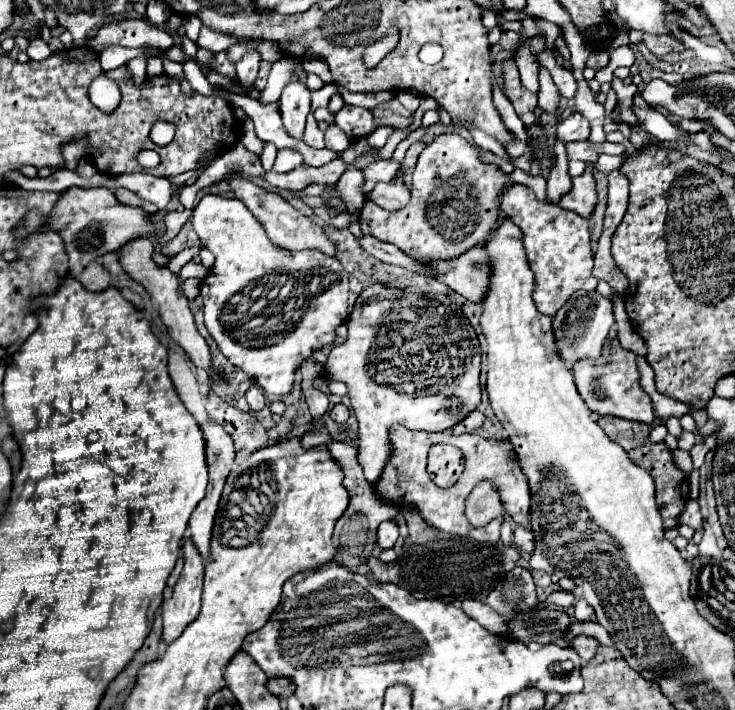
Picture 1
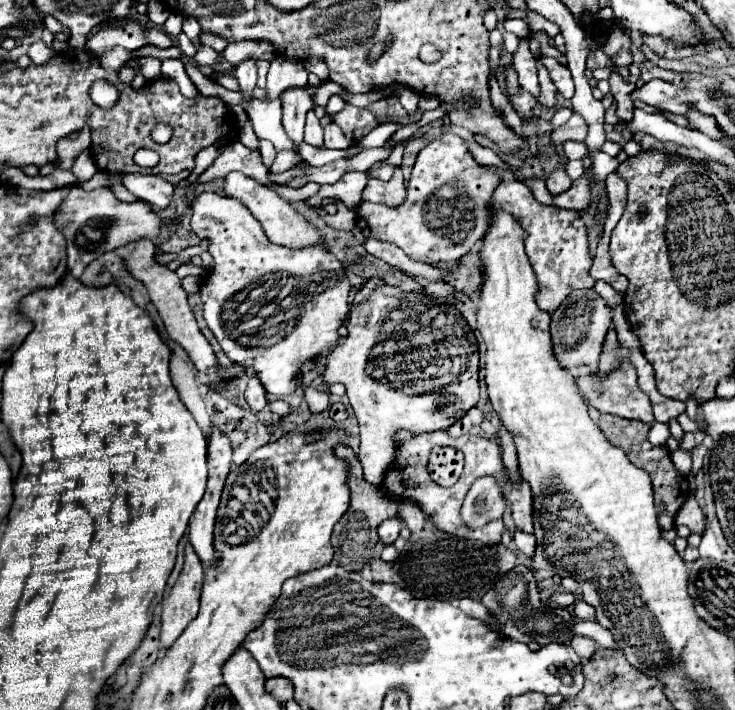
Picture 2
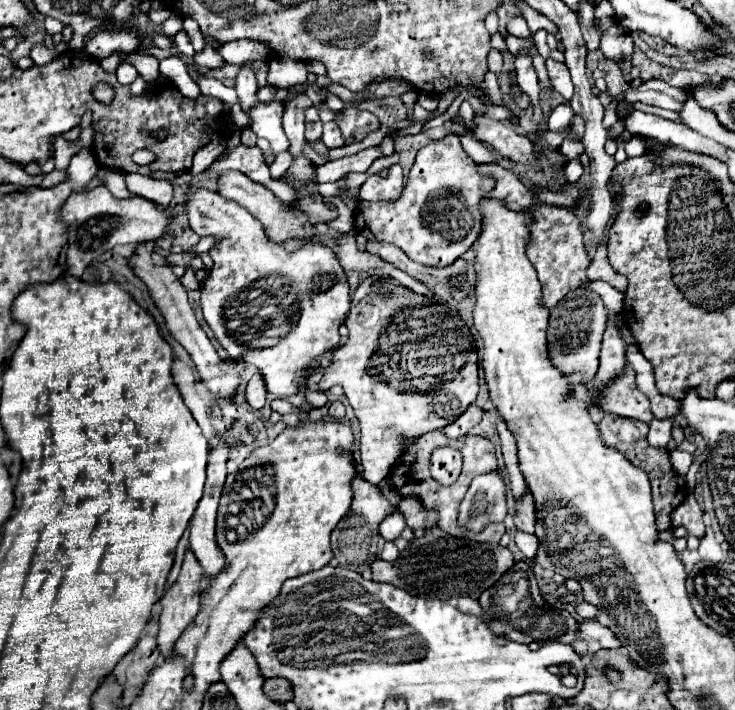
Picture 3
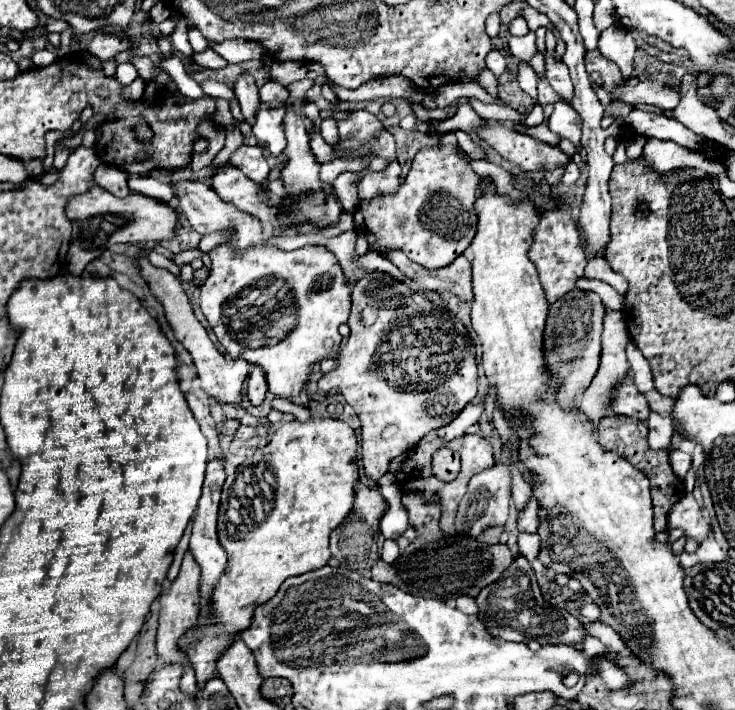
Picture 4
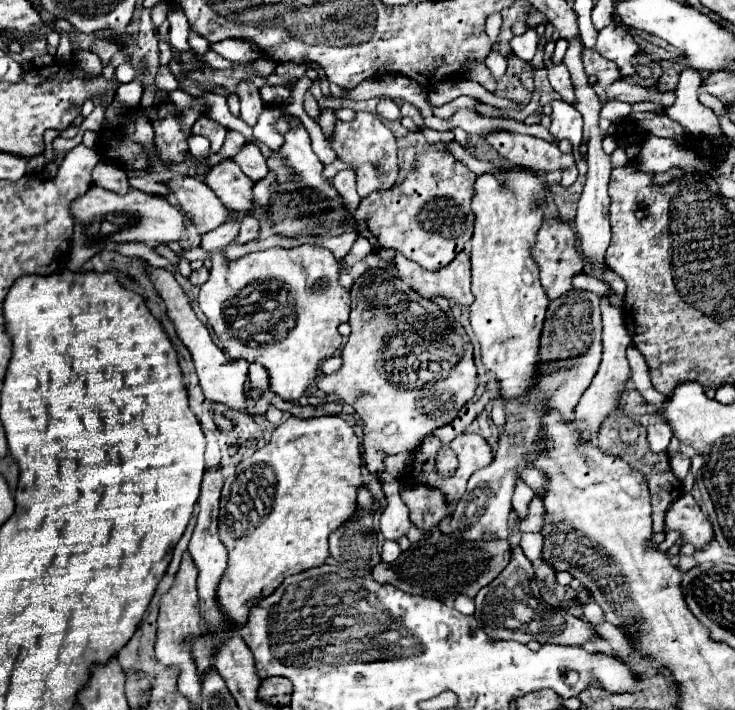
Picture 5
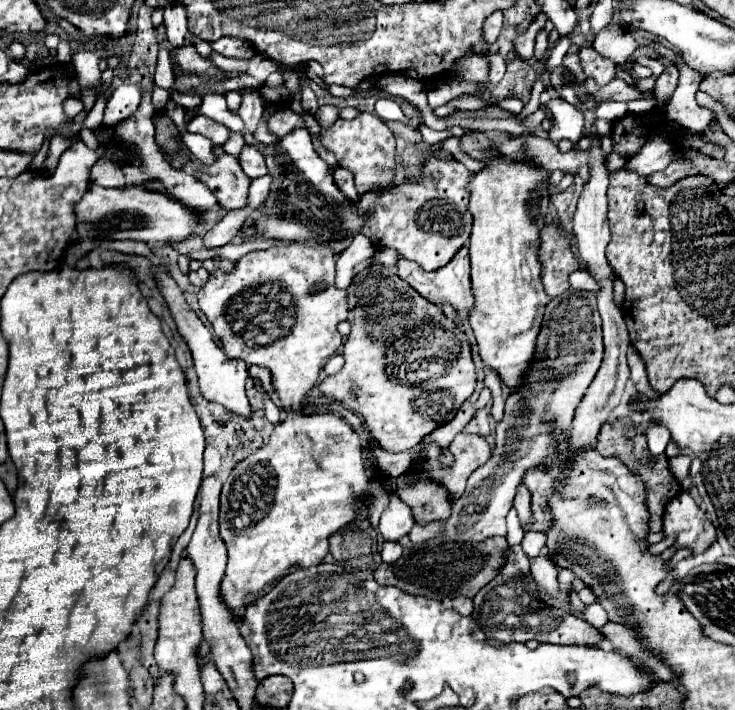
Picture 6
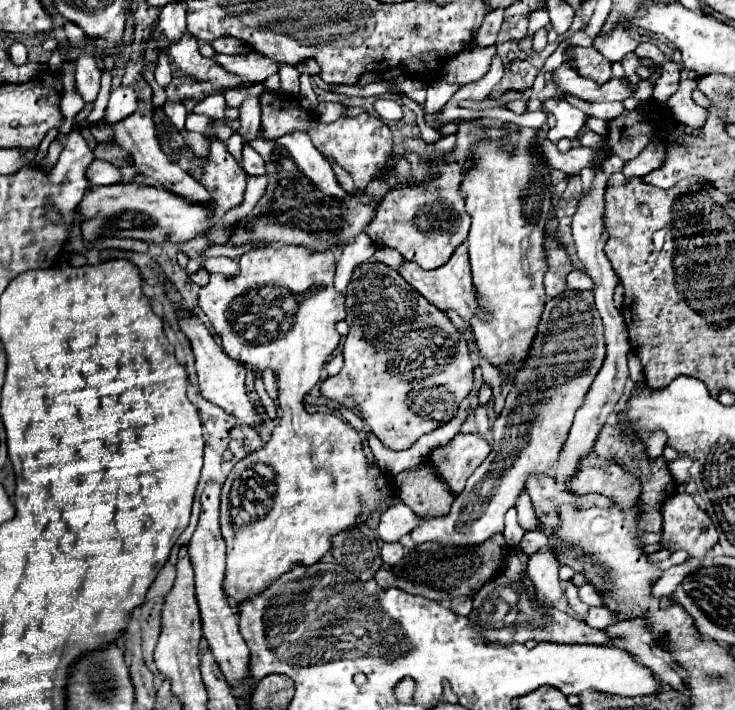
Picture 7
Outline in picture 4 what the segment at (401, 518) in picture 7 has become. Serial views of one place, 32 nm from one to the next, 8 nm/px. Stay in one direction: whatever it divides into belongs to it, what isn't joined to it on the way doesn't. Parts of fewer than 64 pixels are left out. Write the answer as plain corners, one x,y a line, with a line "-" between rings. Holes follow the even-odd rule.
390,472
380,476
378,486
380,486
380,492
382,492
384,500
388,502
388,508
386,508
384,516
380,518
380,532
384,534
384,538
396,540
410,526
408,524
408,512
404,512
406,508
404,508
404,504
400,500
402,492
400,492
400,488
392,486
392,474

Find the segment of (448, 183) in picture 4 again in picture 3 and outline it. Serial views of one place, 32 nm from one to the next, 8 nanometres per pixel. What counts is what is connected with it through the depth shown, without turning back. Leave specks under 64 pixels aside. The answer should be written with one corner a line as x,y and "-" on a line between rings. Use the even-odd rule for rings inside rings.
446,134
416,154
400,198
358,202
354,228
368,240
402,248
414,262
430,268
448,266
476,240
480,232
480,210
476,204
480,202
480,196
488,196
492,188
494,180
476,172
476,166
462,150
458,136

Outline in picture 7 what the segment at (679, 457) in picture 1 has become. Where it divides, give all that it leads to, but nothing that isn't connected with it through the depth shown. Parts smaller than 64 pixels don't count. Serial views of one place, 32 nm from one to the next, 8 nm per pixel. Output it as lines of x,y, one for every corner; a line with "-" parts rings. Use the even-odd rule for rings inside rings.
680,456
678,460
674,460
674,462
668,464
670,474
672,474
672,478
678,484
682,484
682,482
686,482
690,478
690,466
692,466
692,460
688,456

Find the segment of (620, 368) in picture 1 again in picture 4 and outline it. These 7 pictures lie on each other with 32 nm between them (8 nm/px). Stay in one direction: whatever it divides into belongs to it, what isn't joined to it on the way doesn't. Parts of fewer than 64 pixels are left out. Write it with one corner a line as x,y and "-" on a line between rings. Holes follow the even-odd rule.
628,376
616,390
614,394
614,412
616,414
624,414
624,416
632,416
638,420
648,418
650,408
646,398
636,390
632,376

